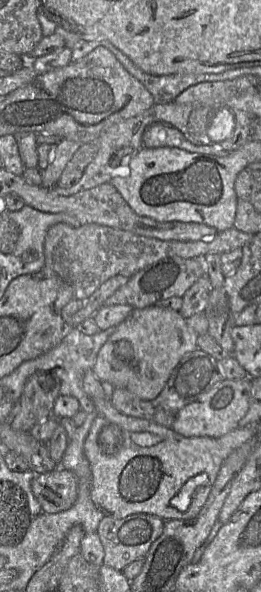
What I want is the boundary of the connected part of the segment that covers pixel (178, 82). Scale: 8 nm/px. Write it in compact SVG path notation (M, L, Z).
M102 40L100 45L109 49L123 67L152 94L156 102L173 101L189 87L207 81L207 74L186 73L170 76L152 76L143 72L126 55L109 41Z

